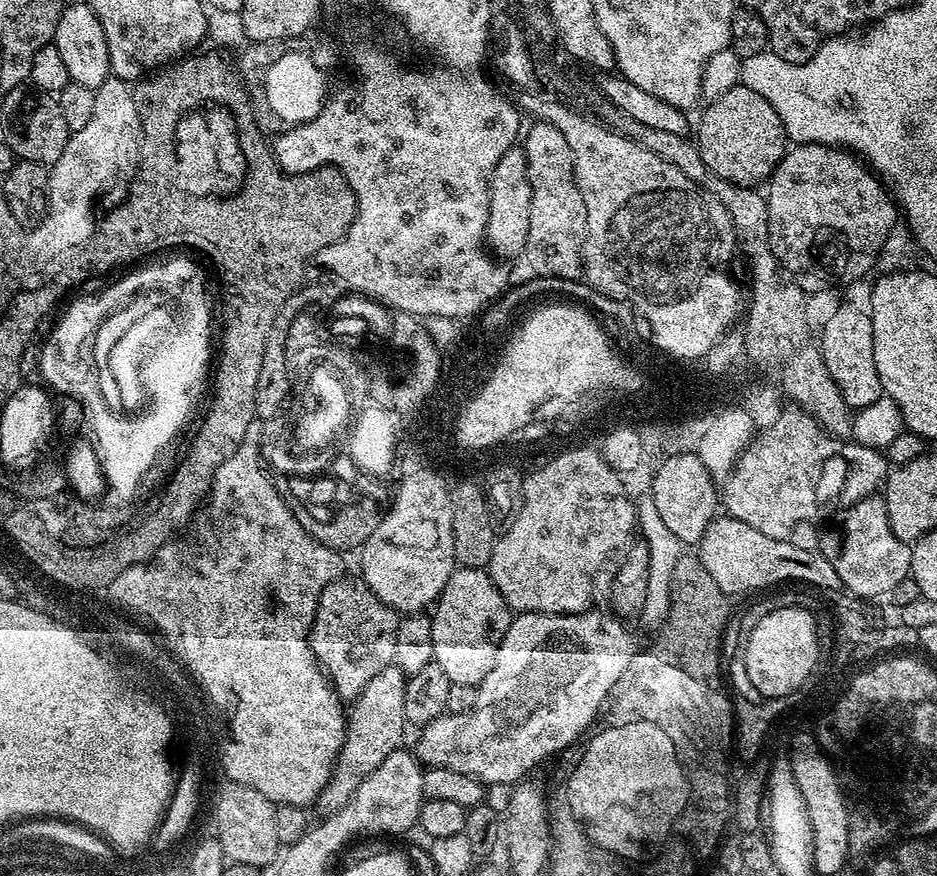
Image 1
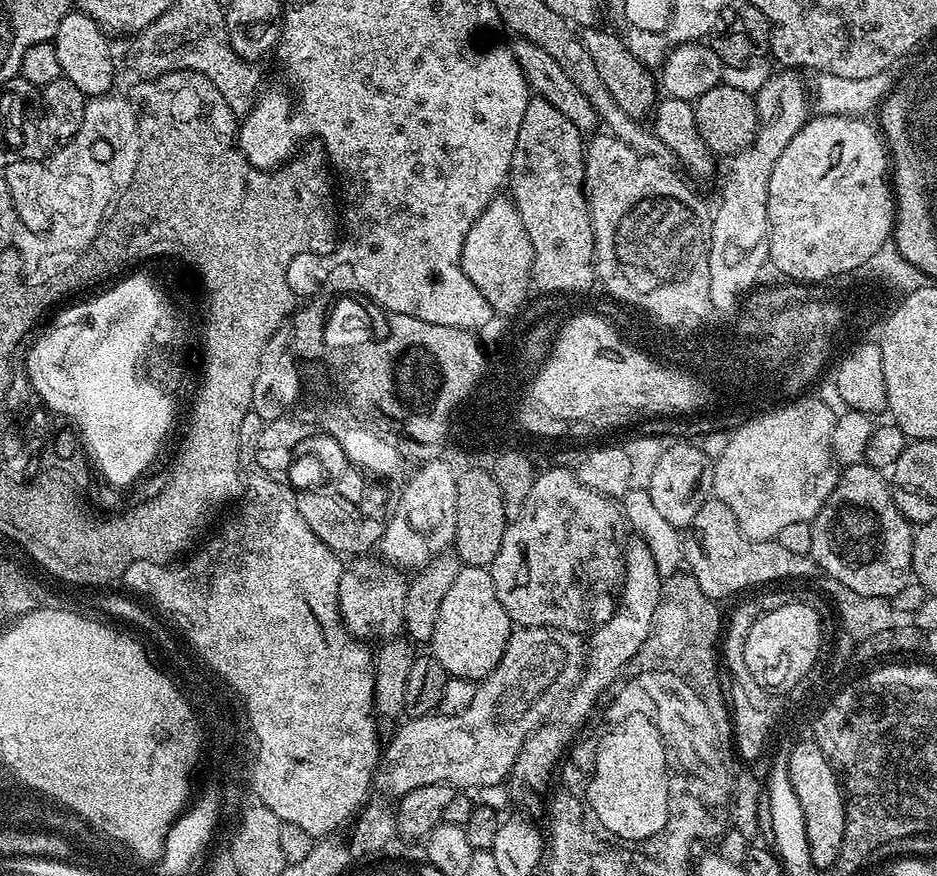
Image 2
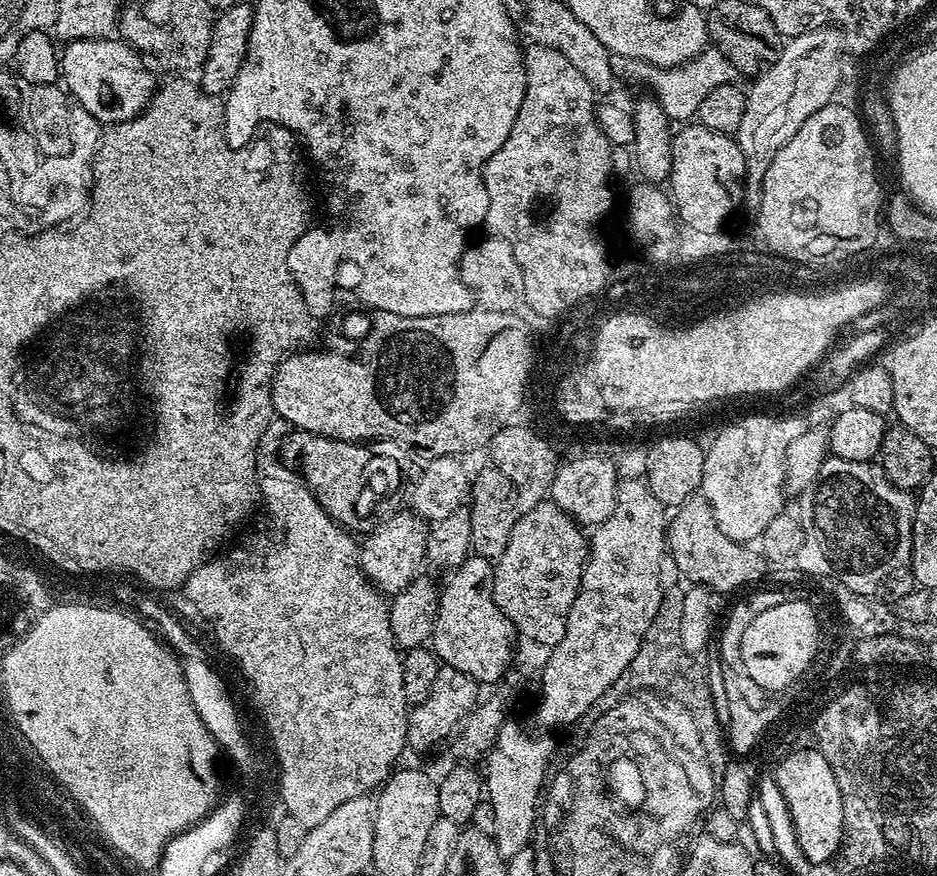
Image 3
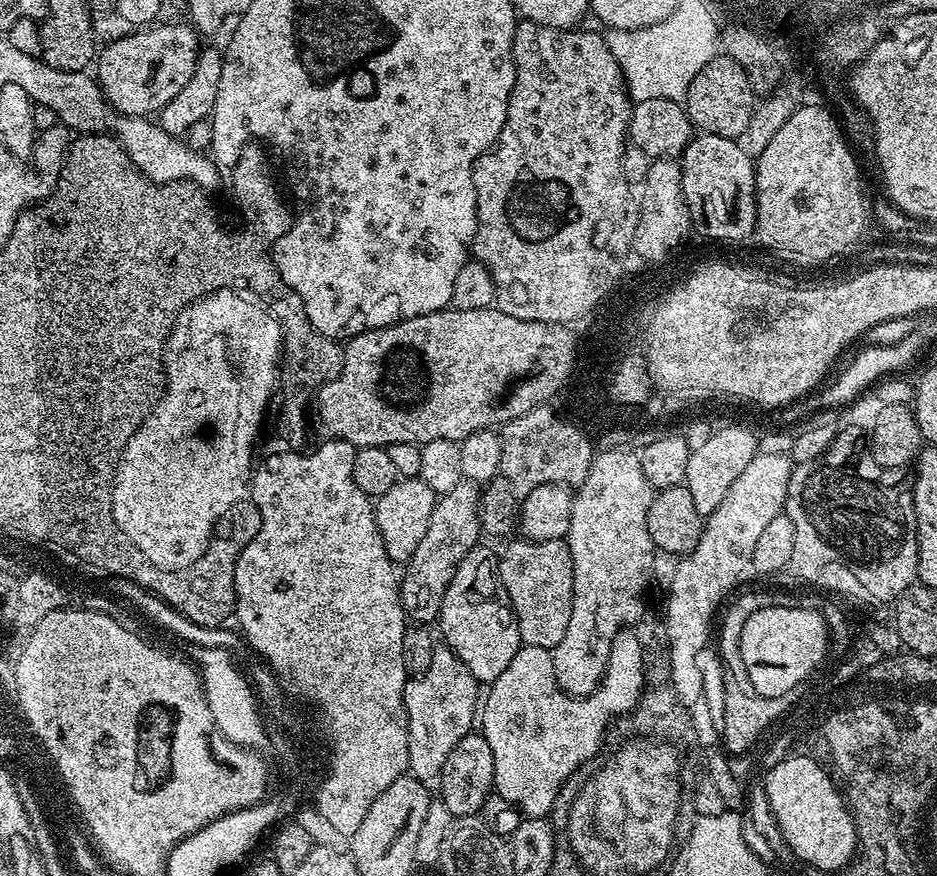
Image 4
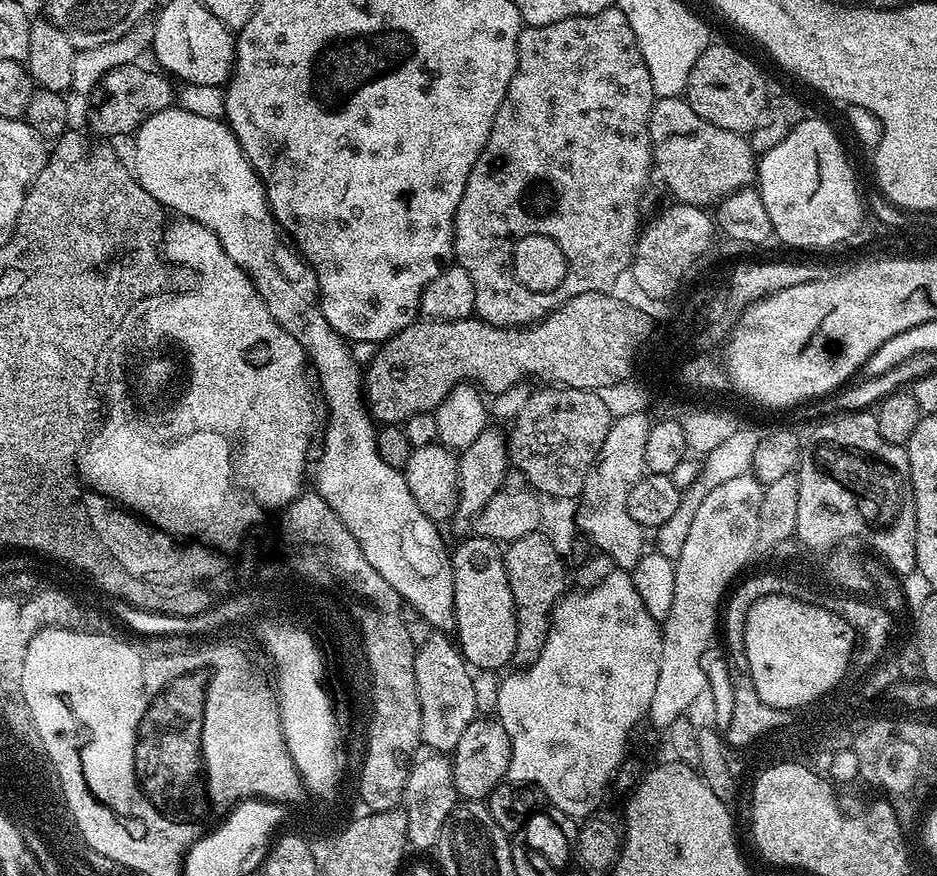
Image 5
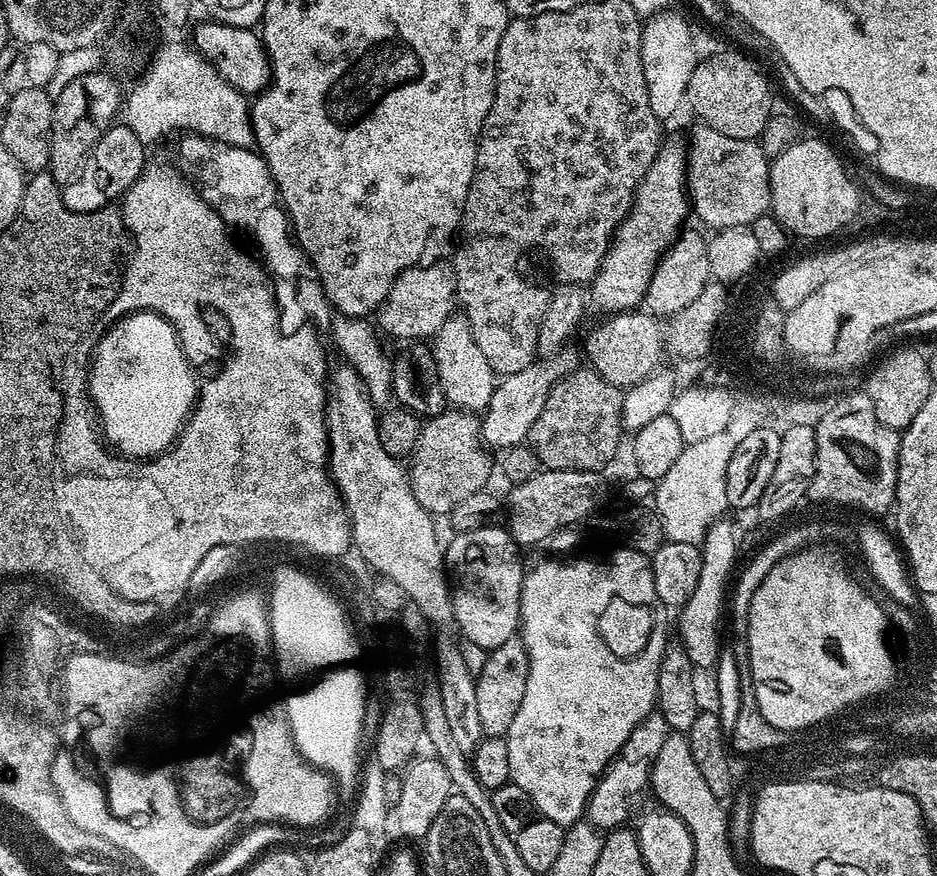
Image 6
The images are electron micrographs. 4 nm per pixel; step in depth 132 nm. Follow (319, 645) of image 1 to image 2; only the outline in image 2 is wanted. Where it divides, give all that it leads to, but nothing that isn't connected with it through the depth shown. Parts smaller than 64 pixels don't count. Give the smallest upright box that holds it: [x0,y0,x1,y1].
[338,554,409,642]

